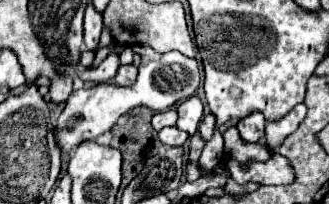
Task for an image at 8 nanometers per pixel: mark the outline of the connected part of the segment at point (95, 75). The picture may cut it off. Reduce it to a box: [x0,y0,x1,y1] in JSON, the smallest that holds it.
[78,54,120,83]

